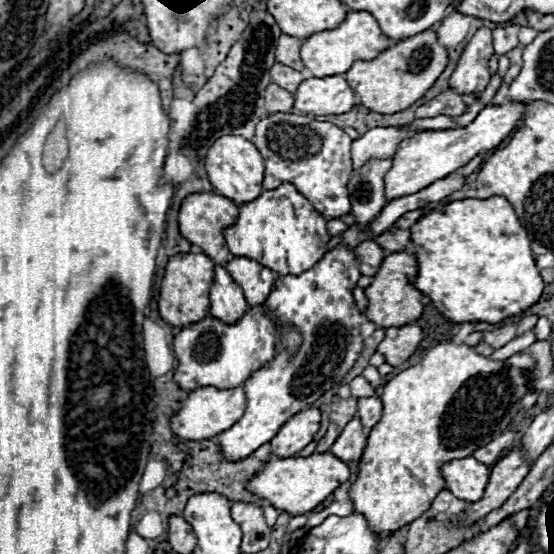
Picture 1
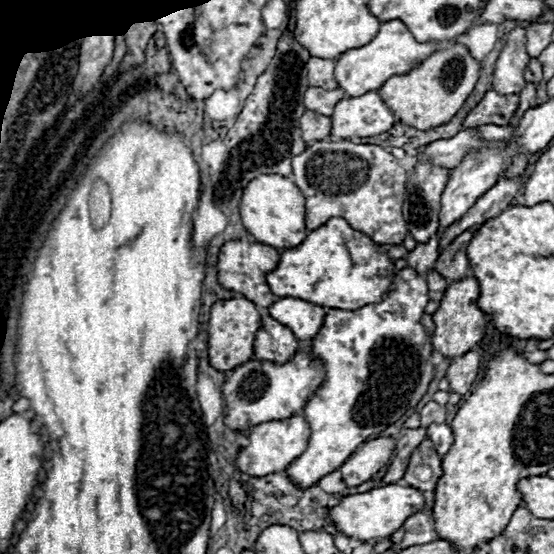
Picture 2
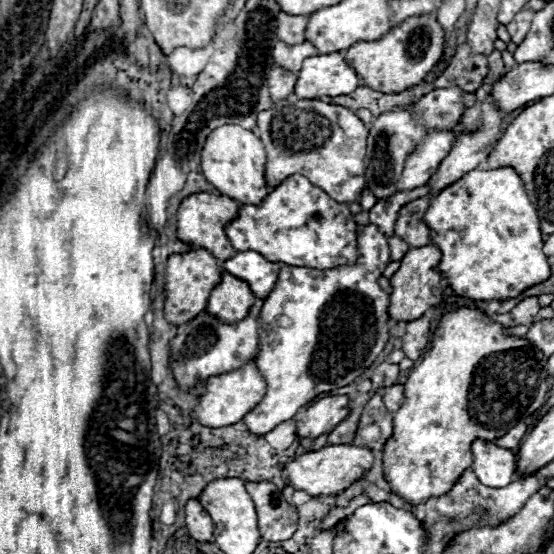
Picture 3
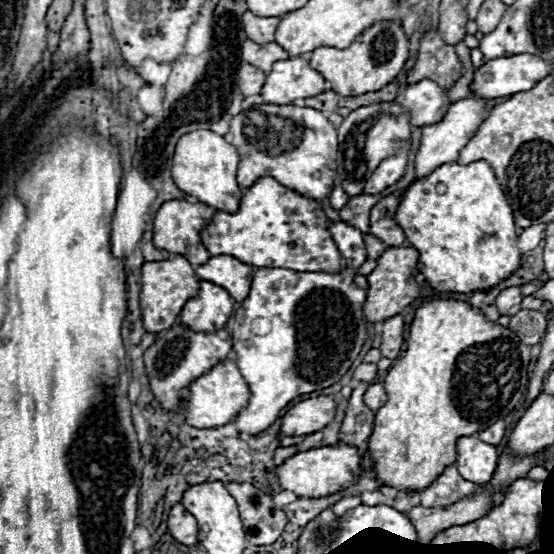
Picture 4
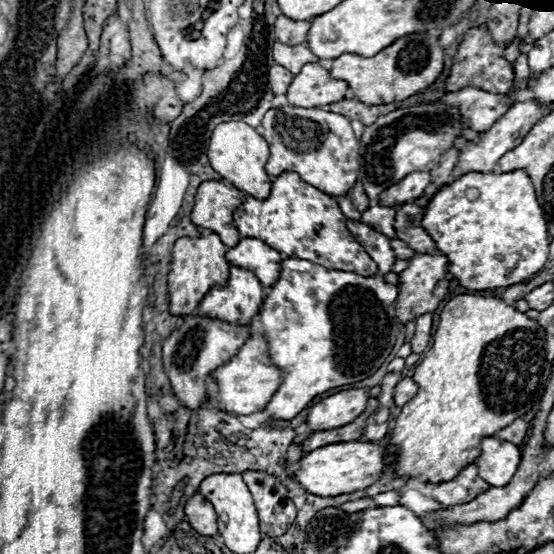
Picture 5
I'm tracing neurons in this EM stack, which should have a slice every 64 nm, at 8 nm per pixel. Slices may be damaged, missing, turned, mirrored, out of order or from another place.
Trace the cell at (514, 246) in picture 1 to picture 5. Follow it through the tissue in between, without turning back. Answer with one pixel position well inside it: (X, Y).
(496, 243)

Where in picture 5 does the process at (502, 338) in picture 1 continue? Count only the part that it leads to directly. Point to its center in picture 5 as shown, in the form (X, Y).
(542, 297)

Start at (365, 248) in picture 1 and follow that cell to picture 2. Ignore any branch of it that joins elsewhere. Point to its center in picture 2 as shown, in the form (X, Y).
(437, 285)

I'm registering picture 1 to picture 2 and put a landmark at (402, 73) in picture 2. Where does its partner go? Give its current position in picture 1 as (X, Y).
(367, 62)

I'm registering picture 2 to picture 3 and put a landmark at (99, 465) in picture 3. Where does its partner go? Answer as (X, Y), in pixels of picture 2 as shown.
(152, 517)

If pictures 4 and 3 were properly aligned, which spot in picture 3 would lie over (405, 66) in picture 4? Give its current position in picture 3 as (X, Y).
(437, 68)

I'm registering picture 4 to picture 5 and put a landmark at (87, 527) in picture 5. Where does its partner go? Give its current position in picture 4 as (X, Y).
(83, 544)

